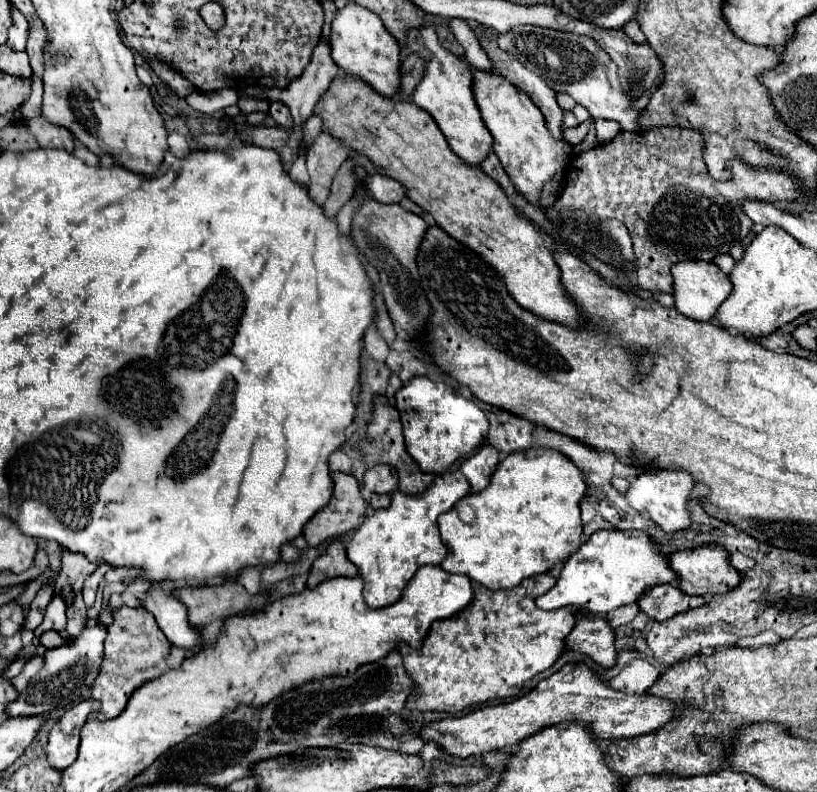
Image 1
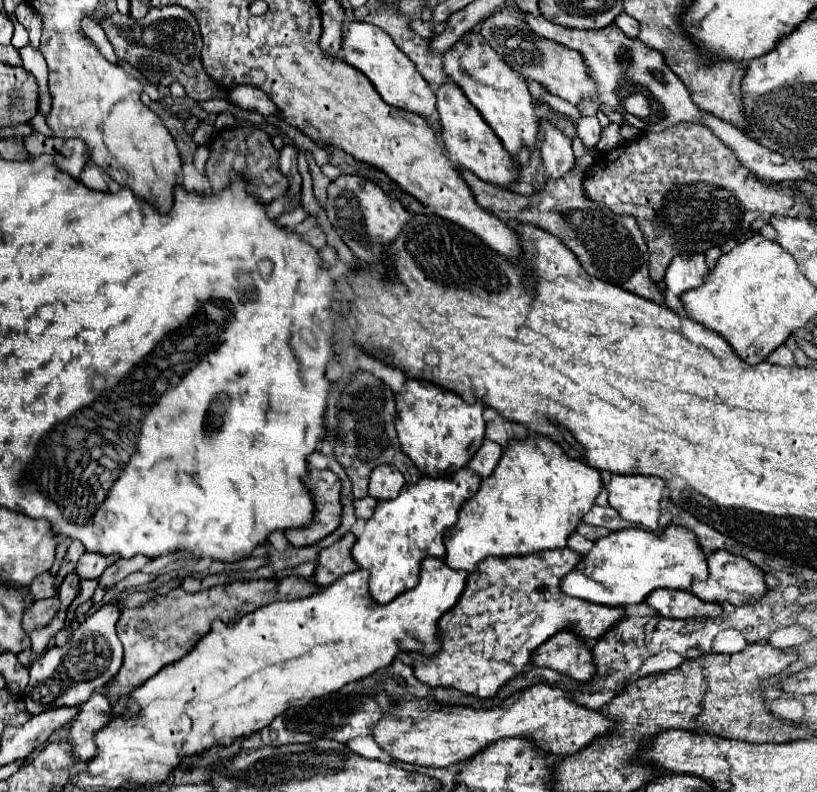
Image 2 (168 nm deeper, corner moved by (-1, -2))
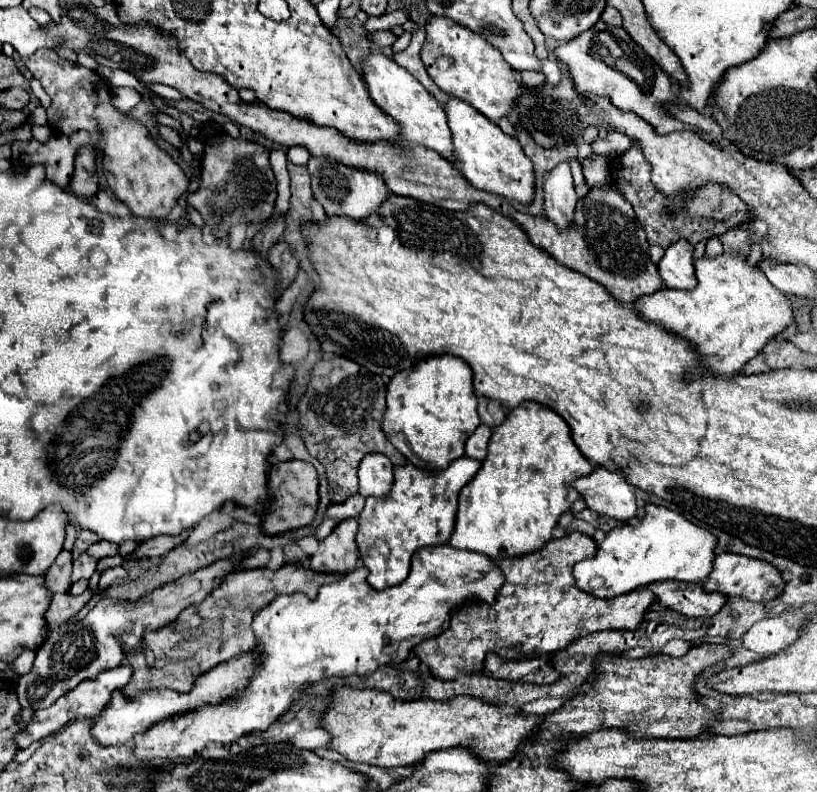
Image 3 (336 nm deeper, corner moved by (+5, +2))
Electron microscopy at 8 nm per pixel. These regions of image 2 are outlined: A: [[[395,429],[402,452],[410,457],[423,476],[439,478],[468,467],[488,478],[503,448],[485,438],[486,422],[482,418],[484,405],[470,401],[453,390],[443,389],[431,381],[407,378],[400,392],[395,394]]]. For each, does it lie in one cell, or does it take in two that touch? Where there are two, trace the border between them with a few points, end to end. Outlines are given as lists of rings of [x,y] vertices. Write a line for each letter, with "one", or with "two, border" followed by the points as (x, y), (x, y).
A: two, border (484, 437), (482, 443), (467, 462), (467, 466)

